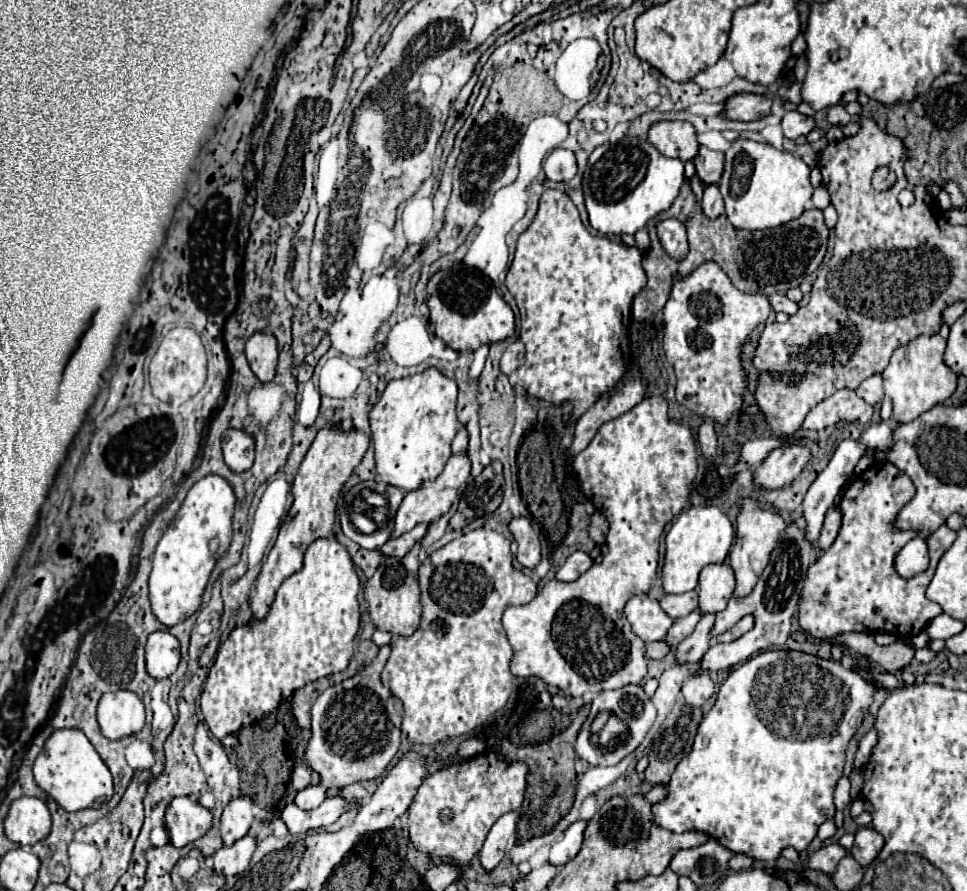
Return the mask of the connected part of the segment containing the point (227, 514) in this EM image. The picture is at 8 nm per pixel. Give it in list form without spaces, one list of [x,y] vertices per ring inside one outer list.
[[[207,475],[189,489],[175,519],[163,531],[153,555],[153,569],[149,575],[149,601],[153,615],[165,627],[173,627],[185,621],[199,609],[201,593],[215,565],[215,557],[209,551],[209,539],[231,541],[233,509],[235,495],[231,491],[231,485],[219,475]]]

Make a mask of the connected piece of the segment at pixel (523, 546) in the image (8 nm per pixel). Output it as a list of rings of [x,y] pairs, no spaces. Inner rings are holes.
[[[517,517],[509,523],[509,531],[517,541],[517,561],[523,567],[535,569],[541,561],[541,543],[539,533],[525,517]]]

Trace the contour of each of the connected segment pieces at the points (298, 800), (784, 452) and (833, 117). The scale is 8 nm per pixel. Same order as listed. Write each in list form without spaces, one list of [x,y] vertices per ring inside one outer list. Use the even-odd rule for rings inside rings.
[[[317,785],[317,787],[305,787],[301,791],[297,791],[295,795],[295,805],[301,807],[301,809],[315,809],[323,803],[327,795],[327,789],[323,785]]]
[[[789,443],[785,447],[777,447],[767,455],[761,467],[753,473],[753,481],[763,489],[781,489],[783,485],[799,477],[809,457],[811,451],[807,445]]]
[[[839,103],[839,105],[833,105],[833,107],[827,109],[827,121],[831,125],[835,125],[835,127],[845,127],[851,121],[851,117],[845,111],[845,107]]]

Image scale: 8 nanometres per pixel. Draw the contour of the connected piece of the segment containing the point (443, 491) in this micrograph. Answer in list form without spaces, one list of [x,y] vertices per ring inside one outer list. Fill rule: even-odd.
[[[455,453],[449,457],[449,461],[445,463],[445,469],[439,473],[437,479],[433,481],[423,481],[423,485],[415,491],[409,491],[395,515],[395,529],[393,529],[393,537],[399,537],[407,531],[411,531],[417,523],[431,523],[437,521],[441,515],[445,515],[451,509],[453,499],[457,497],[457,491],[461,487],[461,483],[465,483],[465,479],[469,477],[471,471],[471,459],[467,453]]]

